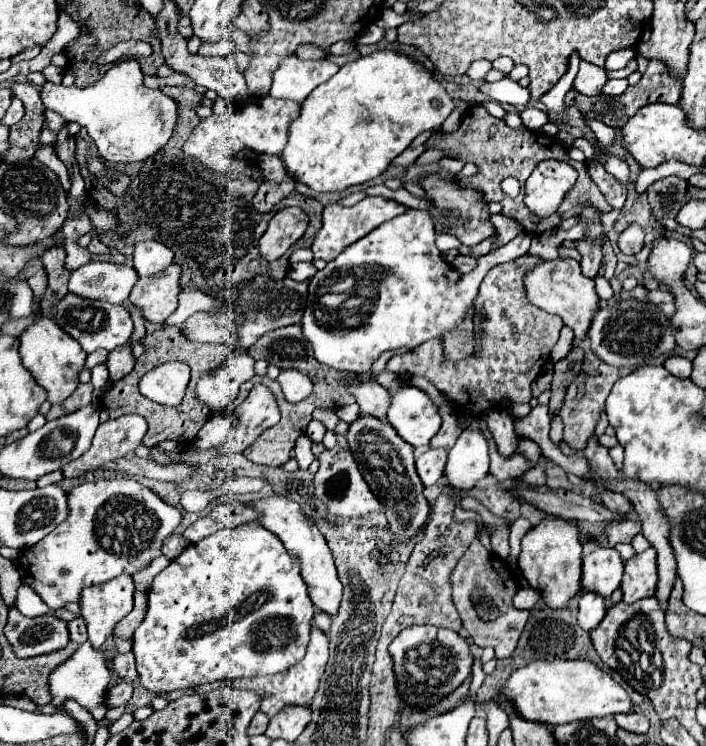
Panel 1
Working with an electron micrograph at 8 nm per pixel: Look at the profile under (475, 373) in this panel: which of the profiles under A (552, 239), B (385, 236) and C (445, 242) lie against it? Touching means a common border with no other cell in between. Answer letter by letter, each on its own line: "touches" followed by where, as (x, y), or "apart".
A: touches (534, 255)
B: touches (489, 270)
C: apart

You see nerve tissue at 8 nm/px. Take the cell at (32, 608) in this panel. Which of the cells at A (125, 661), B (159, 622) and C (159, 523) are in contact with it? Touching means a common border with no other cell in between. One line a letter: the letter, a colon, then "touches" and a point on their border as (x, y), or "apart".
A: apart
B: apart
C: touches (38, 596)

